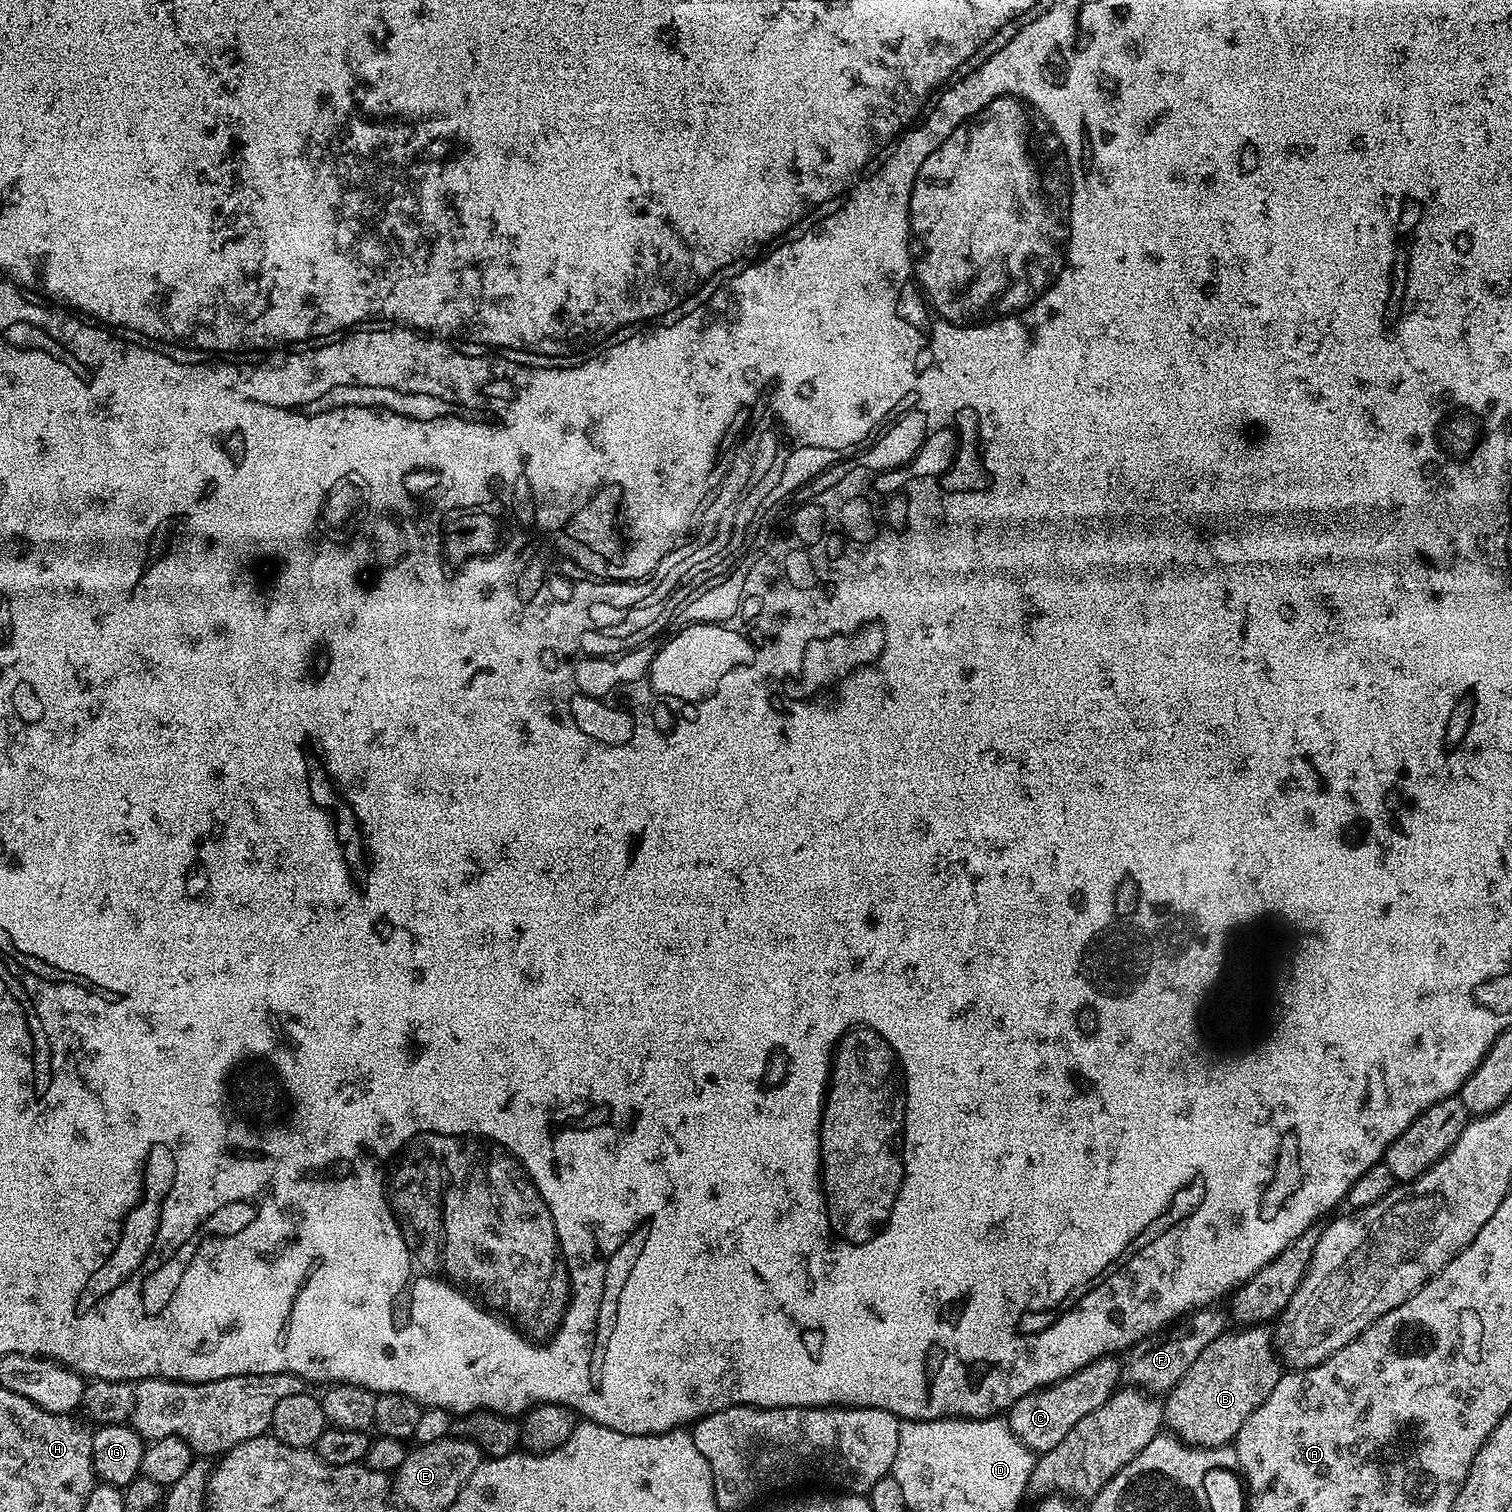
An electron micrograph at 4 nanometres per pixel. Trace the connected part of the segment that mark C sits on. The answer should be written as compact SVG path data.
M1115 1355L1103 1356L1101 1360L1082 1366L1082 1370L1070 1374L1064 1380L1018 1398L1018 1402L1014 1402L1006 1412L1009 1428L1032 1453L1043 1454L1054 1450L1054 1446L1058 1446L1058 1442L1062 1442L1062 1438L1074 1430L1077 1422L1082 1422L1086 1414L1098 1410L1098 1406L1111 1398L1121 1380L1121 1361Z

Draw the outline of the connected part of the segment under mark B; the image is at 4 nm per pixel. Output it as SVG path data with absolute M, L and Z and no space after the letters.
M1240 1326L1235 1330L1225 1330L1198 1354L1194 1366L1186 1370L1163 1403L1167 1427L1179 1439L1198 1448L1231 1445L1246 1418L1270 1398L1270 1390L1278 1386L1282 1375L1282 1361L1271 1327Z

